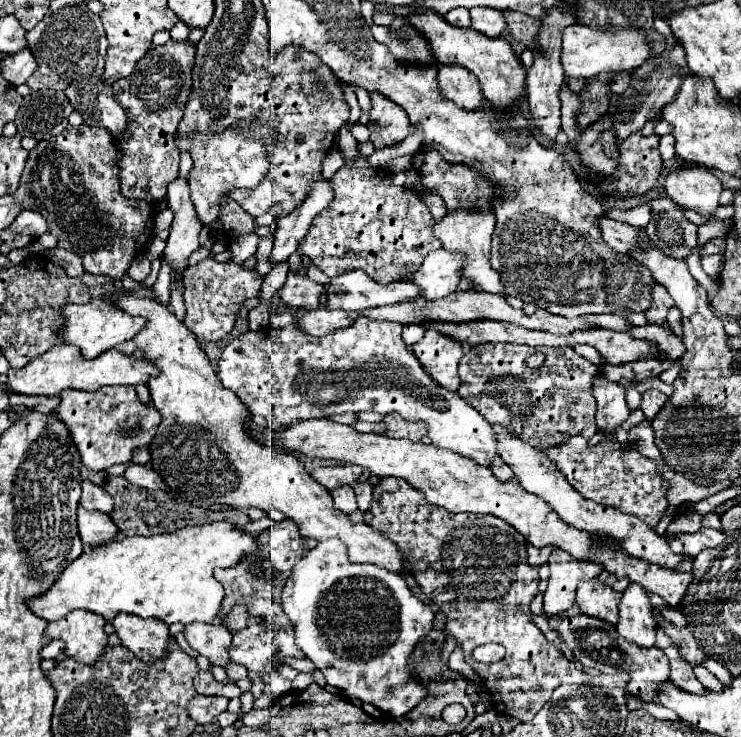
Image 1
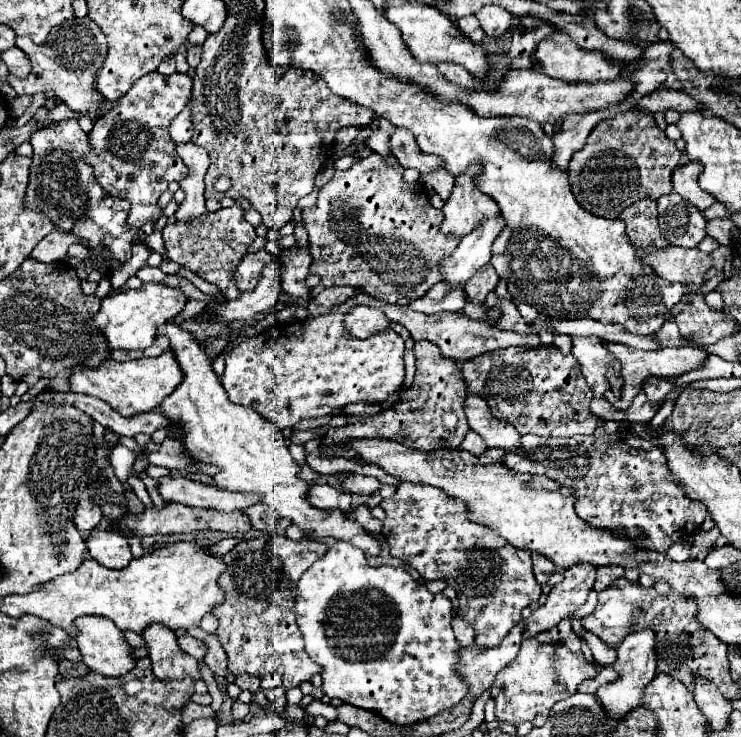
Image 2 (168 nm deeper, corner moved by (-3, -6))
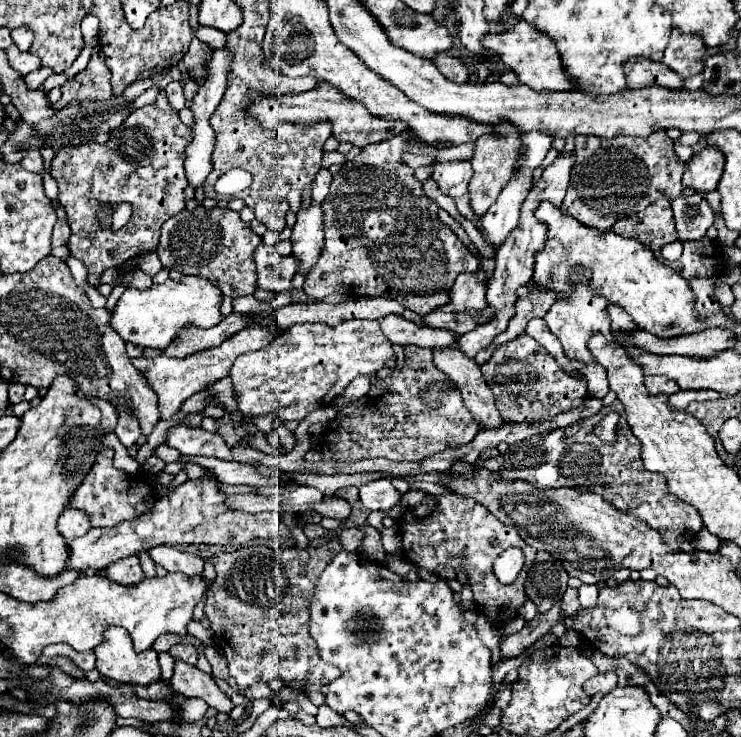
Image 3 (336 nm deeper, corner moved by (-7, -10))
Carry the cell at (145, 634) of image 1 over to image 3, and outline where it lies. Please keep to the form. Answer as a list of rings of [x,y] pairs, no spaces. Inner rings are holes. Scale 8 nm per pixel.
[[[175,661],[173,677],[169,679],[169,685],[173,687],[173,691],[185,697],[201,697],[207,705],[215,707],[221,713],[229,713],[233,709],[231,699],[217,687],[211,675],[183,661]]]

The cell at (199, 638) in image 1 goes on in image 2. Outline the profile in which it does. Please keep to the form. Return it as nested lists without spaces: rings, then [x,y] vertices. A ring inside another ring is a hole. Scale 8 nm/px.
[[[191,635],[179,637],[179,647],[181,647],[187,655],[191,655],[191,657],[195,657],[195,659],[199,659],[199,661],[205,657],[205,651],[207,651],[205,643],[199,641],[199,639],[195,639],[195,637],[191,637]]]

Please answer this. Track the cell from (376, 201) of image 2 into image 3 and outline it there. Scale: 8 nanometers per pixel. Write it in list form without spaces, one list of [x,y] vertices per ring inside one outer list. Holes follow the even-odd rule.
[[[397,135],[397,137],[387,139],[387,141],[383,141],[383,143],[369,145],[367,149],[361,149],[361,153],[359,153],[353,161],[347,161],[347,163],[339,169],[339,173],[333,177],[329,195],[327,195],[325,201],[321,203],[321,205],[323,205],[323,207],[321,207],[321,209],[323,209],[323,229],[325,229],[325,247],[323,247],[325,251],[321,253],[321,259],[319,259],[317,265],[311,269],[311,273],[307,275],[305,285],[303,285],[303,291],[305,291],[311,299],[321,301],[323,297],[327,297],[327,295],[331,295],[331,293],[343,293],[343,295],[349,295],[349,297],[379,295],[379,297],[395,299],[395,301],[399,301],[403,307],[407,307],[407,309],[411,309],[411,311],[415,311],[415,313],[419,313],[419,315],[427,315],[427,313],[431,313],[433,309],[437,309],[437,307],[441,307],[441,305],[447,303],[447,299],[449,299],[449,289],[453,287],[453,283],[455,283],[455,279],[457,279],[459,273],[477,271],[479,261],[471,255],[471,251],[465,247],[465,243],[463,243],[447,225],[443,225],[437,217],[433,217],[433,215],[437,215],[437,211],[439,211],[437,203],[435,203],[433,199],[425,197],[421,183],[413,177],[413,171],[411,171],[409,167],[401,165],[401,155],[405,153],[405,151],[403,151],[403,141],[405,141],[405,137],[407,137],[407,135]]]

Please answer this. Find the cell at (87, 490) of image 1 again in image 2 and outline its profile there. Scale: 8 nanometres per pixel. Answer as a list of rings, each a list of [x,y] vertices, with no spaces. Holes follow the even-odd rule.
[[[81,499],[79,507],[75,509],[75,517],[73,517],[73,523],[79,529],[79,533],[83,537],[87,537],[91,533],[91,529],[99,527],[101,521],[103,521],[101,507],[95,505],[91,499]]]

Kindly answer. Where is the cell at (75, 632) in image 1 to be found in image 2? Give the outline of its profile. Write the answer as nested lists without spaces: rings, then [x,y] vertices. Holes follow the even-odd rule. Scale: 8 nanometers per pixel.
[[[79,617],[75,623],[79,627],[75,639],[89,669],[107,677],[121,677],[135,667],[133,647],[107,617]]]

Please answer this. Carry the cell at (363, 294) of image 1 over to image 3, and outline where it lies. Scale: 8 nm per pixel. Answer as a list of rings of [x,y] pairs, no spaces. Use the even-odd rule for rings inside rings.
[[[463,273],[463,275],[459,275],[453,289],[449,291],[449,303],[439,307],[439,311],[443,311],[443,309],[455,311],[455,313],[465,313],[471,309],[481,311],[487,307],[485,291],[487,291],[487,285],[483,281],[479,281],[475,273]]]

